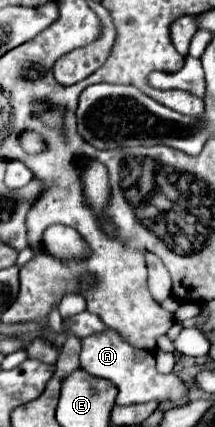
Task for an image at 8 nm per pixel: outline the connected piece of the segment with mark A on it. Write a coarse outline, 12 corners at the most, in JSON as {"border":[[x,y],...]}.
{"border":[[111,329],[81,339],[83,369],[117,385],[117,405],[179,399],[149,351]]}

